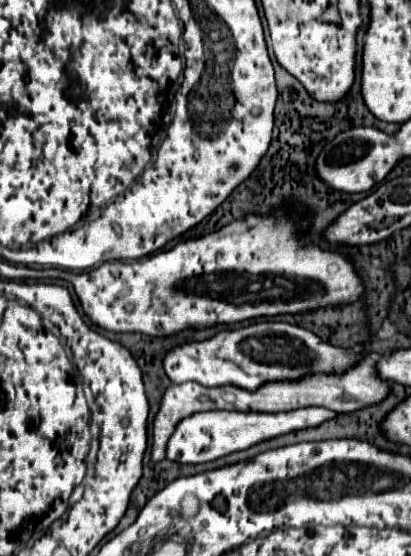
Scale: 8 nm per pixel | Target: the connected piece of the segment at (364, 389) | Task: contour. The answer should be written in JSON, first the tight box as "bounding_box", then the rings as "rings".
{"bounding_box":[152,357,392,461],"rings":[[[374,357],[364,359],[360,365],[350,369],[344,375],[326,375],[316,373],[314,377],[308,375],[304,381],[280,381],[280,383],[266,383],[258,391],[244,391],[232,385],[224,387],[202,387],[196,383],[184,385],[170,385],[162,397],[160,411],[154,419],[154,443],[152,443],[152,461],[162,461],[166,457],[168,437],[172,437],[172,429],[176,425],[198,411],[212,411],[212,409],[226,409],[226,411],[260,411],[260,413],[278,413],[278,411],[292,411],[300,407],[326,407],[336,413],[354,413],[358,409],[382,403],[392,391],[392,381],[384,381],[376,373]]]}

